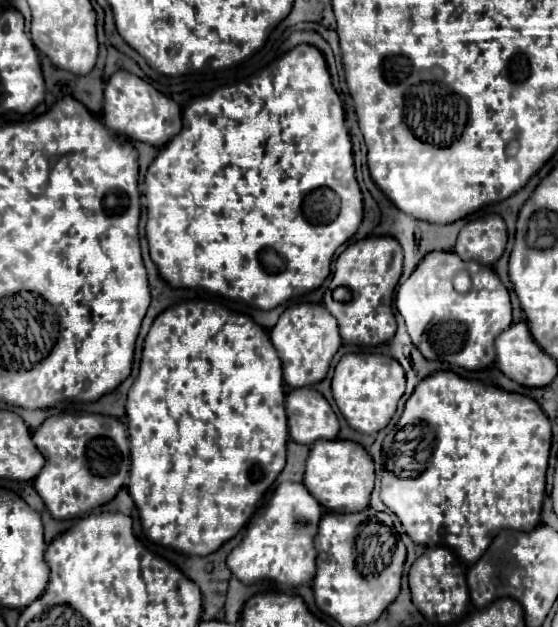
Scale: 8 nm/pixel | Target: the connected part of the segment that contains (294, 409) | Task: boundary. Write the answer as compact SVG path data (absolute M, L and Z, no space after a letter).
M295 388L285 398L289 437L311 446L315 440L333 440L339 420L329 402L313 388Z

